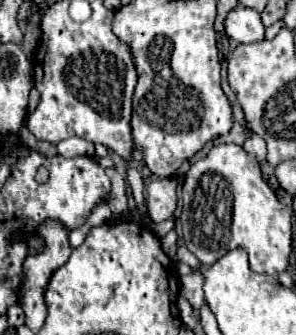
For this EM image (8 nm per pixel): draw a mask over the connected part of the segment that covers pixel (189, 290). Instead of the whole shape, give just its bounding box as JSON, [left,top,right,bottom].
[179,270,205,310]

